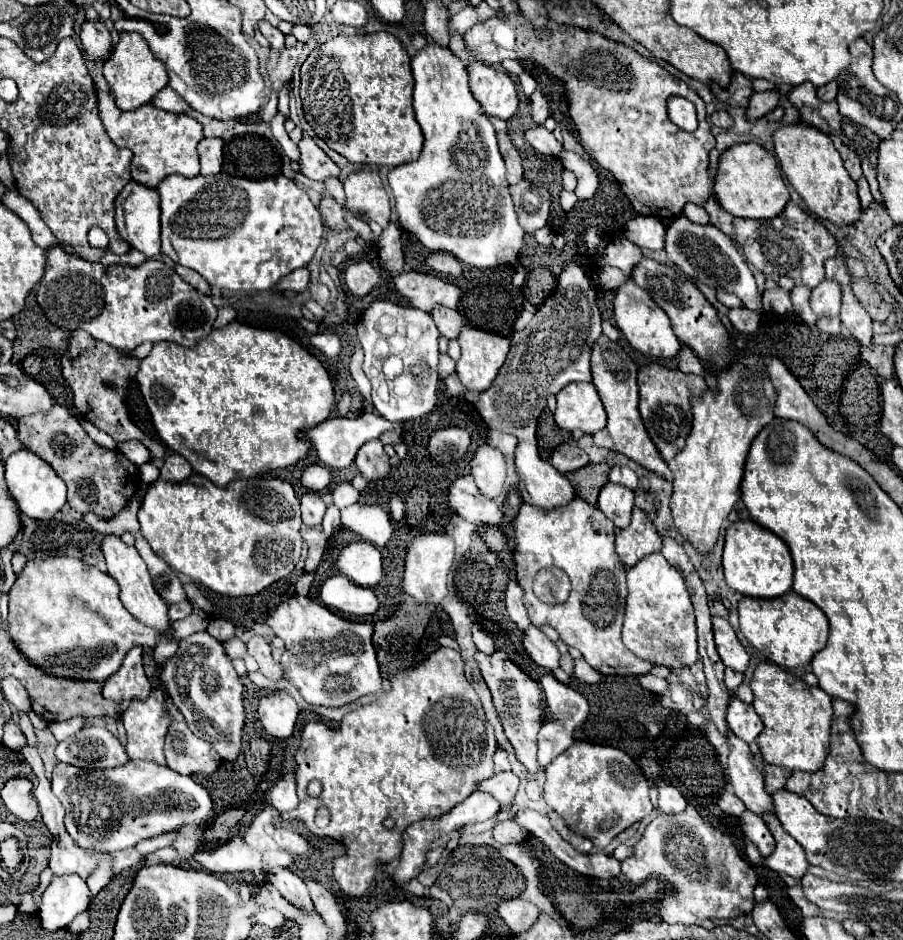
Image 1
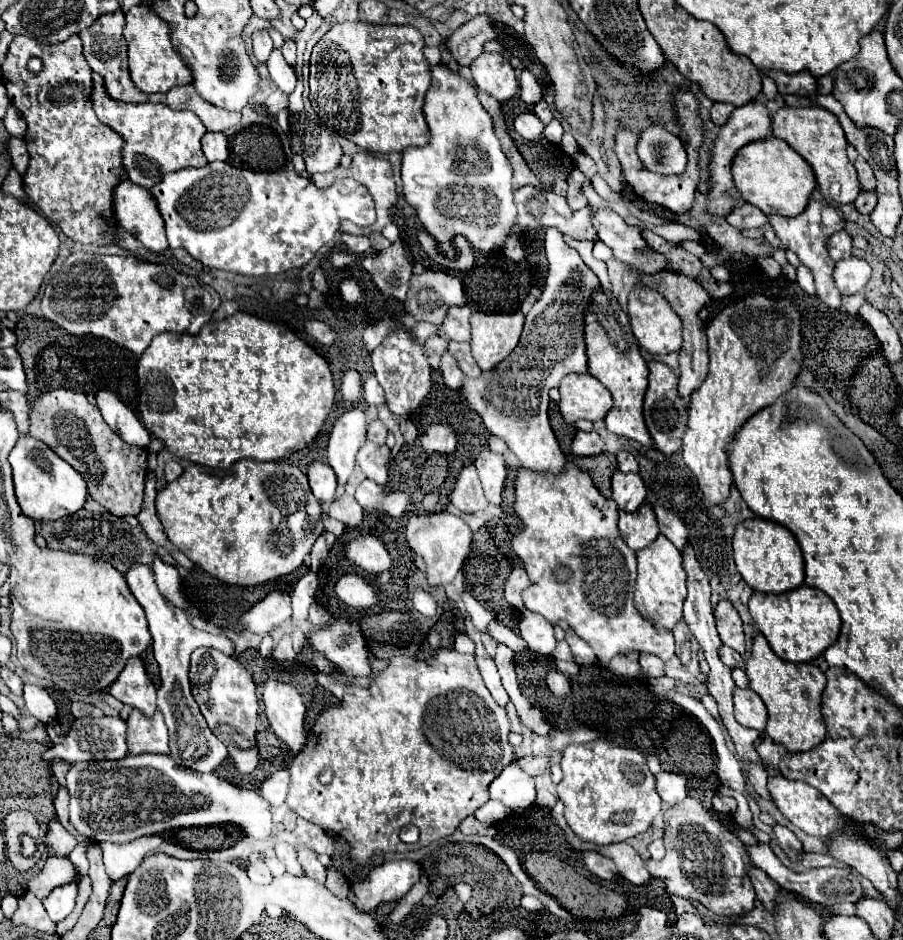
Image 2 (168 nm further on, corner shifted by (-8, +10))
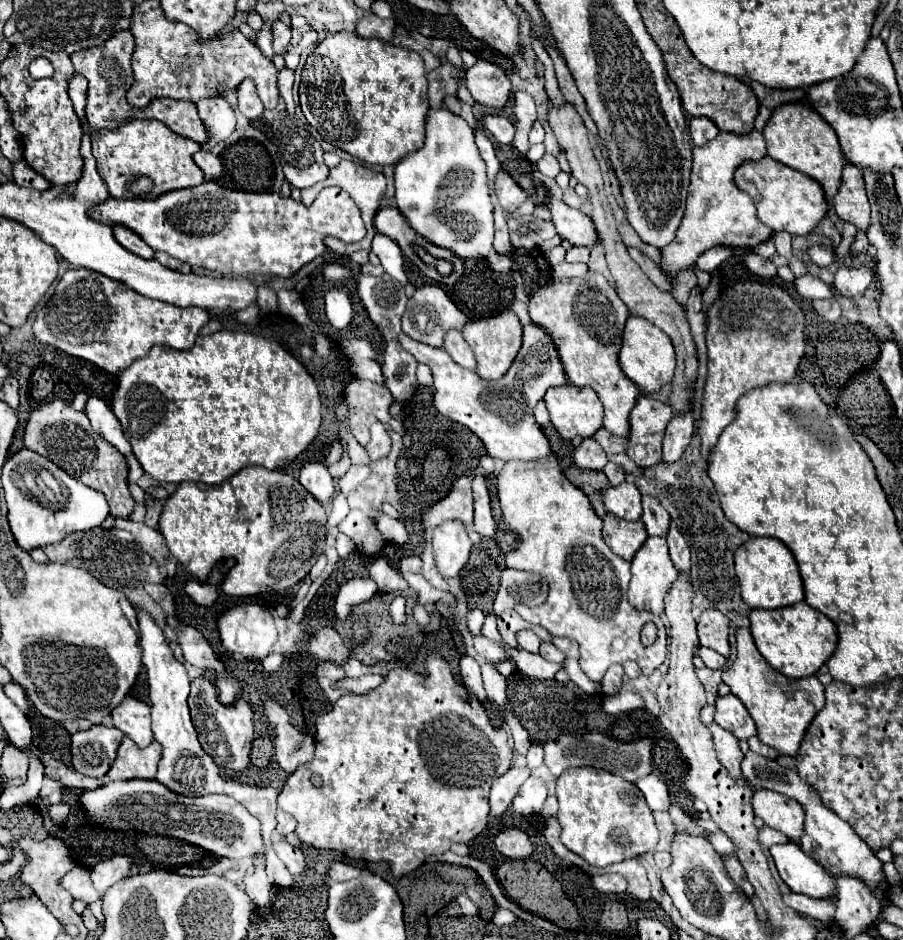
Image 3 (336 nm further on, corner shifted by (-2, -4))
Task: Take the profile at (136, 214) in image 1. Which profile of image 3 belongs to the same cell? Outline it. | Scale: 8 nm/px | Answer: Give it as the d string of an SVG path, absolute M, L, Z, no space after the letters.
M115 224L113 226L113 236L123 248L131 250L133 254L137 254L141 258L153 258L153 254L155 254L151 248L147 248L147 244L143 244L139 234L131 232L129 228L123 228L123 224Z

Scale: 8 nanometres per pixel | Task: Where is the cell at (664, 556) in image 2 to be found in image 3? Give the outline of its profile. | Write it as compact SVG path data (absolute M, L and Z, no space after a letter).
M647 538L641 550L635 554L631 560L631 582L629 582L629 604L637 610L647 610L655 616L663 614L663 600L667 592L671 590L673 582L677 580L675 566L671 564L669 552L667 552L667 542L663 538Z

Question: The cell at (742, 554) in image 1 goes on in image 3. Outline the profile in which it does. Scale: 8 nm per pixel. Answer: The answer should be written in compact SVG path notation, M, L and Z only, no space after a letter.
M749 538L735 550L735 574L741 588L741 598L751 608L783 608L801 602L803 584L797 562L791 550L777 538Z

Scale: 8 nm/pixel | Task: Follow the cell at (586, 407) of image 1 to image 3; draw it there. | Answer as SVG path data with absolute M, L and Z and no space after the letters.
M563 384L549 388L543 400L561 438L587 438L603 426L603 404L593 388Z

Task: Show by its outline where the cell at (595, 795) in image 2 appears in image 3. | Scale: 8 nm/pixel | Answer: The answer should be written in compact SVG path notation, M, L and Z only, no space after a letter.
M569 768L557 780L559 812L557 820L563 828L561 842L591 866L605 868L627 858L635 858L655 848L659 832L653 822L653 814L641 794L641 790L599 768Z

